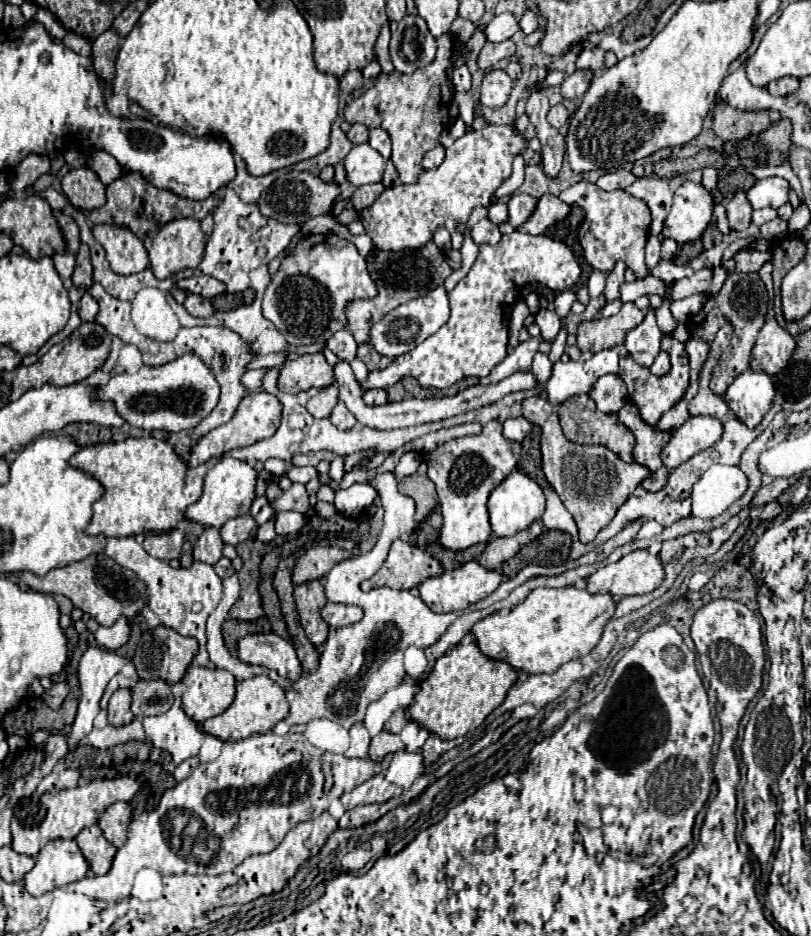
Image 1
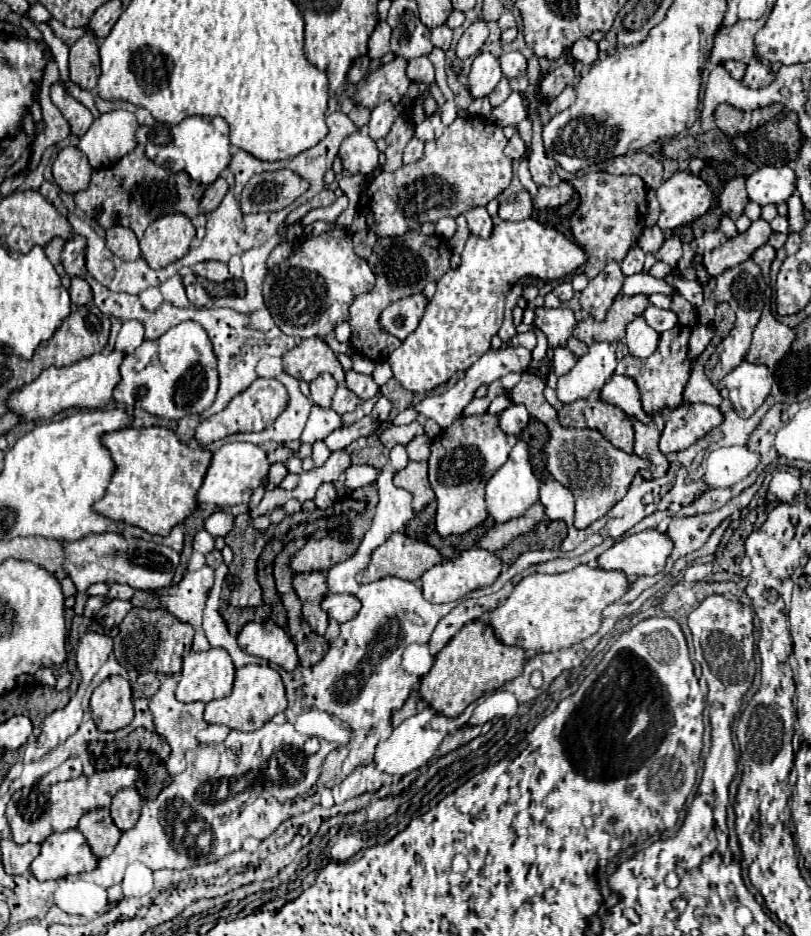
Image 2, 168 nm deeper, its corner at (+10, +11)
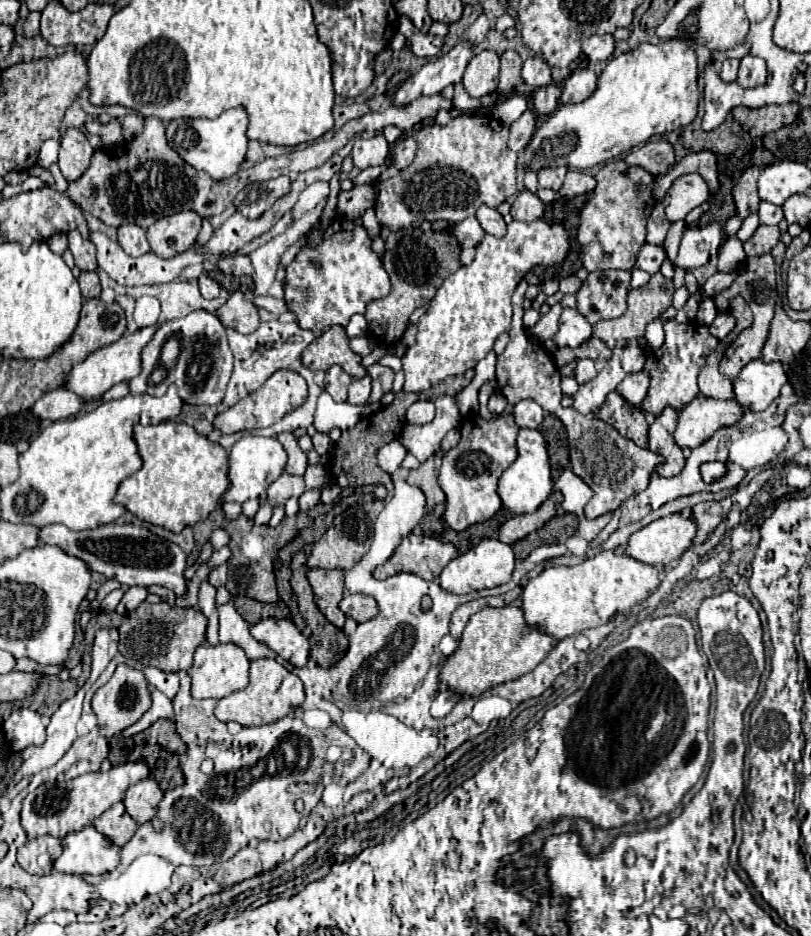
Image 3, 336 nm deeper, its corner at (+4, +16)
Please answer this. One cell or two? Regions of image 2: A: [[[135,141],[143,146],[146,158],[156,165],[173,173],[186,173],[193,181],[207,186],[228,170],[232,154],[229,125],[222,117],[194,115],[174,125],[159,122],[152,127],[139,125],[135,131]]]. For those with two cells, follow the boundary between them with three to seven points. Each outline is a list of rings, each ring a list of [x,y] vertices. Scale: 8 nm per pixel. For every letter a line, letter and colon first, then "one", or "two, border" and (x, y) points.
A: one

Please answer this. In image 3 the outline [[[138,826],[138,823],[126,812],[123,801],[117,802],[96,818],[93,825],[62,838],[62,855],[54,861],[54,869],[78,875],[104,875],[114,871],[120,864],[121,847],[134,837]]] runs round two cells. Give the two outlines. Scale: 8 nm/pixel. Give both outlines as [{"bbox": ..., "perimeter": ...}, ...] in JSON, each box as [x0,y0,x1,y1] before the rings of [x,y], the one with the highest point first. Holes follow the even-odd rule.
[{"bbox":[93,801,139,847],"perimeter":[[[121,801],[106,810],[99,818],[96,818],[93,826],[118,847],[122,847],[134,837],[139,825],[126,812],[123,801]]]},{"bbox":[54,825,121,875],"perimeter":[[[93,825],[62,838],[62,855],[54,861],[54,869],[67,874],[104,875],[118,867],[121,847],[118,847]]]}]

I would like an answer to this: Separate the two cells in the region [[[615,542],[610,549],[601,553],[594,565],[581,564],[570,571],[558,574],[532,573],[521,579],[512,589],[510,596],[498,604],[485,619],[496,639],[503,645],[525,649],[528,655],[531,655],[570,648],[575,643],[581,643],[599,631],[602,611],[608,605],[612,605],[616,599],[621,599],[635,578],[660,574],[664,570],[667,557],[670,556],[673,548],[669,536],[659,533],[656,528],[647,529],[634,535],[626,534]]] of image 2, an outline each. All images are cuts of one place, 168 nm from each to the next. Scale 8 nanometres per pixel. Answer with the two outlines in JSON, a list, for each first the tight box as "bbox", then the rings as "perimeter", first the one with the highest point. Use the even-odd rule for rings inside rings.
[{"bbox":[594,528,673,581],"perimeter":[[[656,528],[647,529],[634,535],[626,534],[615,542],[610,549],[608,548],[608,550],[604,550],[601,553],[594,566],[597,569],[606,571],[622,571],[622,573],[626,574],[629,581],[641,578],[641,576],[660,574],[664,570],[667,557],[670,556],[673,548],[672,540],[669,539],[669,536],[661,532],[659,533]]]},{"bbox":[485,564,630,655],"perimeter":[[[587,564],[577,565],[565,573],[532,573],[515,585],[510,596],[485,621],[503,645],[525,649],[528,655],[557,652],[599,631],[602,611],[621,599],[630,585],[622,571],[606,571]]]}]

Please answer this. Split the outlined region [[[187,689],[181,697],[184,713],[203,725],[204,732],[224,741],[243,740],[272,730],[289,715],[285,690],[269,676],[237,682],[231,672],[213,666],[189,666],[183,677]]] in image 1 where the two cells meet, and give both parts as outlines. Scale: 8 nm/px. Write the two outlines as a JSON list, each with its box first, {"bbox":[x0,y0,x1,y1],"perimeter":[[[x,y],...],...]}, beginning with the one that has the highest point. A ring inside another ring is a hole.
[{"bbox":[181,665,237,724],"perimeter":[[[190,665],[183,679],[188,688],[181,697],[181,706],[187,716],[201,724],[225,712],[234,701],[237,680],[231,672]]]},{"bbox":[202,676,290,741],"perimeter":[[[254,676],[235,684],[236,695],[229,708],[202,723],[204,732],[224,741],[243,740],[252,735],[263,734],[272,730],[289,715],[290,706],[285,690],[269,676]]]}]

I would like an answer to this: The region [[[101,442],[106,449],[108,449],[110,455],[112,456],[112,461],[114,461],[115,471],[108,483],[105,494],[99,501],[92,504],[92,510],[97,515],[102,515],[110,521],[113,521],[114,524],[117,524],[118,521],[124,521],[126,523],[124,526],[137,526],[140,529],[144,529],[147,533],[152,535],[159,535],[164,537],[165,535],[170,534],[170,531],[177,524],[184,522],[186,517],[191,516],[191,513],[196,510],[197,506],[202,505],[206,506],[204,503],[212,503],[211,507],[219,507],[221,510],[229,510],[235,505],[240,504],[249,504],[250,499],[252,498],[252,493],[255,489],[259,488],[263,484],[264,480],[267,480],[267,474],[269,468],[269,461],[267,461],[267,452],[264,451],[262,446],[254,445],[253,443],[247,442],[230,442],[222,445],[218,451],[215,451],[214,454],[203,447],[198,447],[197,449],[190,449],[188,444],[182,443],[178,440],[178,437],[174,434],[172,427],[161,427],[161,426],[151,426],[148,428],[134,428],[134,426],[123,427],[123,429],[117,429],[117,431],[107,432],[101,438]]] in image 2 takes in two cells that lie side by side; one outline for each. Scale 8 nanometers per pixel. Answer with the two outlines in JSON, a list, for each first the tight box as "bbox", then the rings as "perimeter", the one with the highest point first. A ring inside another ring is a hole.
[{"bbox":[92,426,213,537],"perimeter":[[[151,426],[148,428],[123,427],[117,431],[107,432],[101,442],[108,449],[114,461],[115,471],[108,483],[105,494],[99,501],[92,504],[92,510],[102,515],[114,524],[124,521],[124,526],[137,526],[152,535],[164,537],[177,524],[184,522],[186,517],[199,506],[195,495],[202,485],[206,470],[210,465],[213,453],[203,447],[190,449],[188,444],[182,443],[174,434],[172,427]]]},{"bbox":[196,442,270,510],"perimeter":[[[247,442],[225,443],[212,455],[202,485],[196,492],[196,502],[202,506],[206,506],[204,503],[212,503],[212,508],[217,506],[221,510],[229,510],[235,505],[249,504],[252,493],[263,484],[264,480],[267,480],[270,467],[267,452],[262,446]]]}]

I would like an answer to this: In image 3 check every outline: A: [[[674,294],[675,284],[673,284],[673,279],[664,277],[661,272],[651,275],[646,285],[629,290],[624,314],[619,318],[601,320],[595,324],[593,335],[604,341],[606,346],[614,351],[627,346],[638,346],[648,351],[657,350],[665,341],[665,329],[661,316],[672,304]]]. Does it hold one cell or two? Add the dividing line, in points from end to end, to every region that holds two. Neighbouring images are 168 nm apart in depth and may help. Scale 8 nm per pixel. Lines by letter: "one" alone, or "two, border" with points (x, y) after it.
A: two, border (660, 319), (652, 320), (645, 327), (644, 336), (647, 349)

